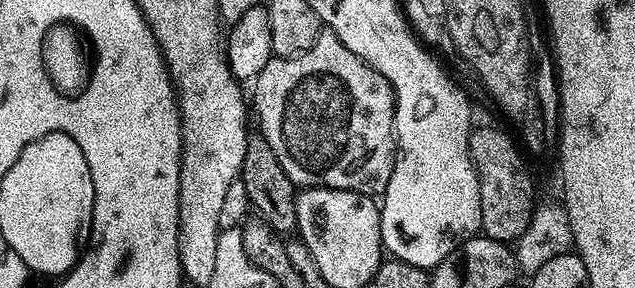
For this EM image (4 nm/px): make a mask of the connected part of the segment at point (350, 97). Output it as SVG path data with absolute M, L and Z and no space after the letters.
M321 28L314 47L310 47L304 53L298 53L294 57L274 55L266 63L266 67L262 67L262 71L254 78L252 87L250 101L254 106L255 120L256 117L260 120L259 132L266 139L266 143L270 143L270 147L274 147L274 155L278 159L278 163L282 163L282 171L286 171L286 175L290 177L295 186L349 189L369 195L383 194L386 183L390 183L390 175L396 162L396 96L392 93L391 83L377 69L370 67L358 55L354 55L354 51L350 51L350 47L346 47L346 43L342 43L342 39L338 39L338 35L334 35L331 29Z

